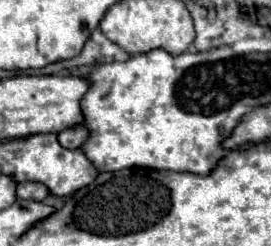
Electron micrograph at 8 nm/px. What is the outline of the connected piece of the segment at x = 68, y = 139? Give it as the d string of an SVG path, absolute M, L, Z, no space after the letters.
M71 127L71 129L63 129L57 137L59 137L59 145L63 145L65 149L79 149L81 143L87 139L87 129L85 127Z

